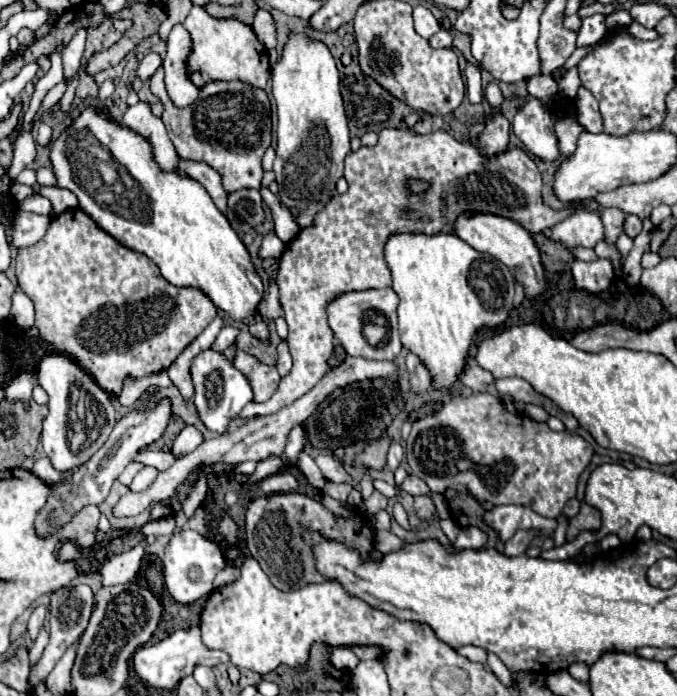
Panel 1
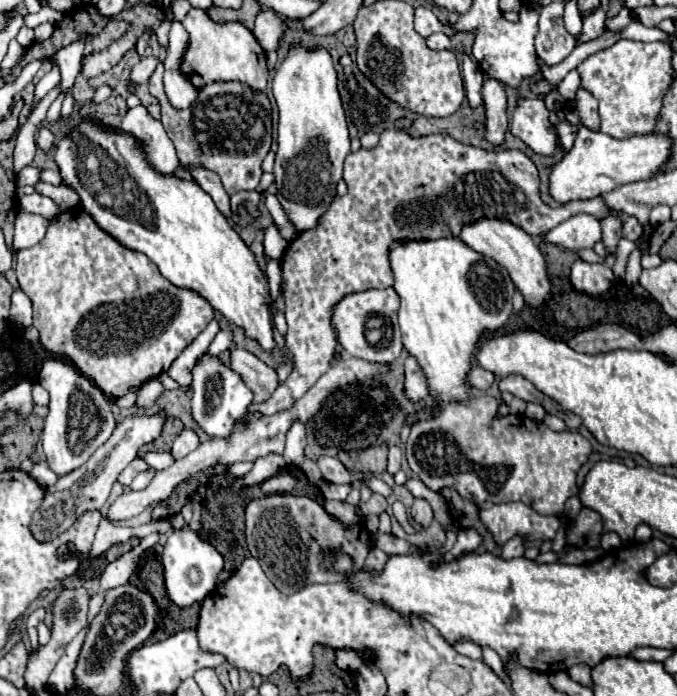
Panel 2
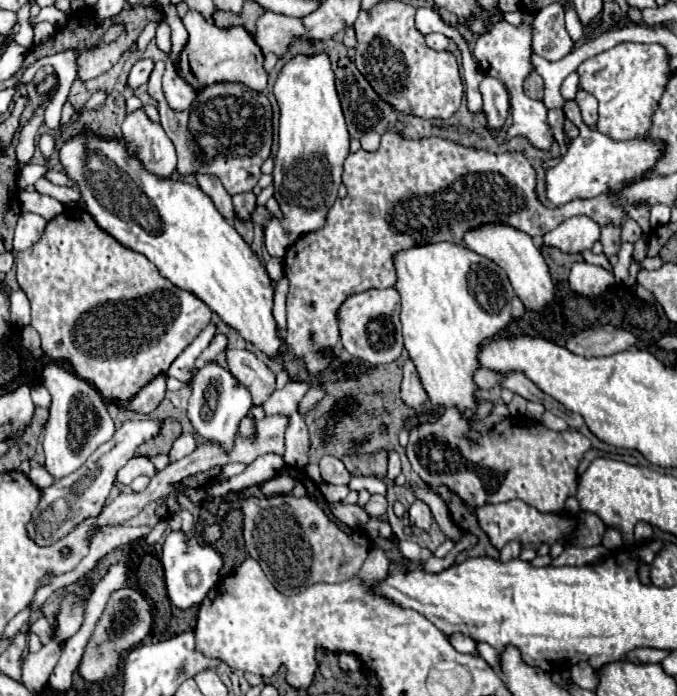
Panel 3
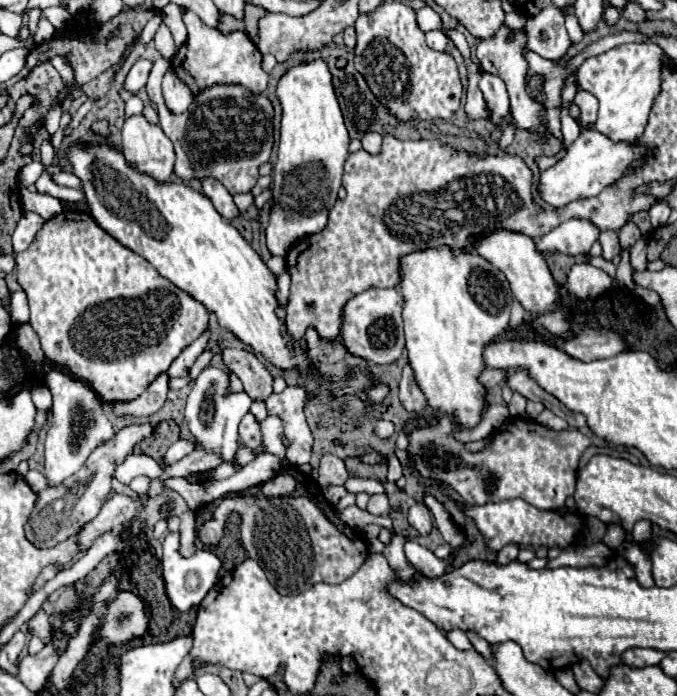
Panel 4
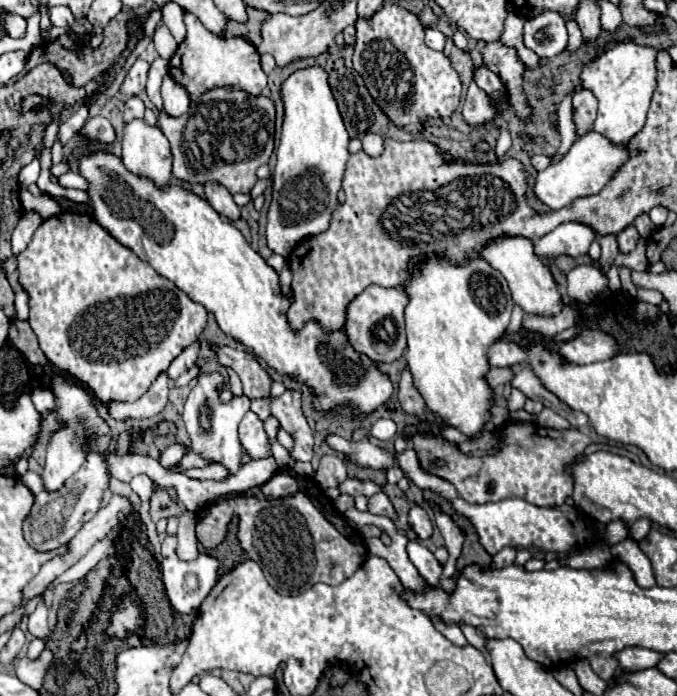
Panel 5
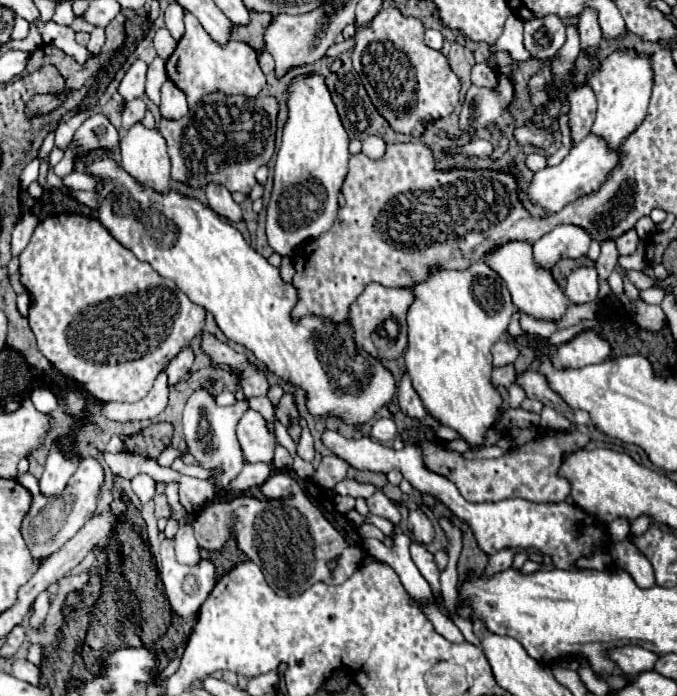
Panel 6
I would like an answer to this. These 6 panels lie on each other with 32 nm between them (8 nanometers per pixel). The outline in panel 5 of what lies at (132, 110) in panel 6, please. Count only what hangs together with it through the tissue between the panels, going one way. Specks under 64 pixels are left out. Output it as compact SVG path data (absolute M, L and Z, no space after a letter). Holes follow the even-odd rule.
M128 98L126 110L124 110L124 122L130 122L132 118L140 118L144 112L144 104L140 98Z

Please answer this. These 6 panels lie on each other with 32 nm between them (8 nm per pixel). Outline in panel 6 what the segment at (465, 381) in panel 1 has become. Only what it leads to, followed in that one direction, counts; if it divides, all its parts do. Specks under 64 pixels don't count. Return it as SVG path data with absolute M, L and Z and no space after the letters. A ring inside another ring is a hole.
M514 366L494 368L494 370L492 370L492 376L490 376L490 380L492 380L494 386L510 386L510 384L514 382L514 378L516 378Z

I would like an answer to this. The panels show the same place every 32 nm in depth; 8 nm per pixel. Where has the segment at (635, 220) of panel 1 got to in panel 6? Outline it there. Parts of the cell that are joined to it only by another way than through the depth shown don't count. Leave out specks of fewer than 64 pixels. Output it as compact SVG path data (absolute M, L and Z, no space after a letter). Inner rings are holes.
M632 228L632 230L628 230L628 232L624 232L624 236L620 236L620 238L616 238L616 246L618 246L618 254L622 254L622 256L626 256L626 254L632 254L634 250L636 250L636 244L638 244L638 234L636 234L636 230Z

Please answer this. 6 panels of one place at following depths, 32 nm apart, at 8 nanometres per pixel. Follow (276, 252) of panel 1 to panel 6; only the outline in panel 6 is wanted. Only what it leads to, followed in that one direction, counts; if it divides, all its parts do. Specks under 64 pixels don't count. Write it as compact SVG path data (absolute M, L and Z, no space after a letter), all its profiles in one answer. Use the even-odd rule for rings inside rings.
M302 74L288 84L288 120L276 156L266 236L274 252L290 256L298 244L330 230L338 210L338 192L348 170L348 134L322 74Z

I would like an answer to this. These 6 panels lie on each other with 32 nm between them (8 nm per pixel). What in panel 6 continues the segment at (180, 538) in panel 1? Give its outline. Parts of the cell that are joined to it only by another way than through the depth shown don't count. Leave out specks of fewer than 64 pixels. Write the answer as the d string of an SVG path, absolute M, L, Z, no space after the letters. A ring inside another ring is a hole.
M164 538L162 540L160 556L162 556L160 578L164 582L164 592L166 592L166 598L168 598L170 606L172 606L172 610L178 616L192 616L192 614L196 614L200 610L202 602L208 598L210 590L216 584L216 564L212 560L208 560L208 558L202 558L200 564L194 564L194 566L180 564L176 560L176 554L174 554L174 540L172 538Z

